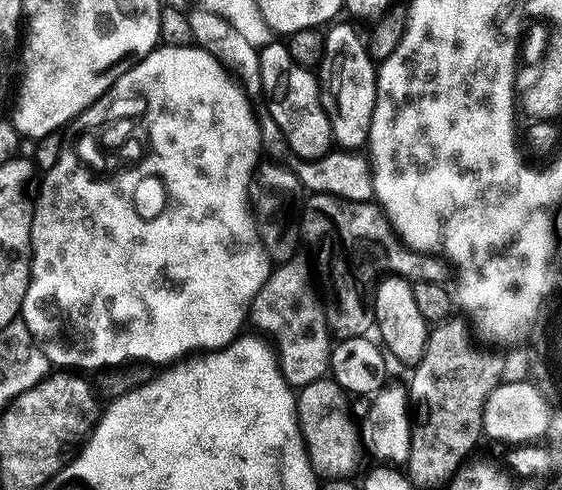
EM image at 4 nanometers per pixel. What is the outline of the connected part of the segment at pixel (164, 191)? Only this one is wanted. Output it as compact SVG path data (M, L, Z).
M192 44L188 46L170 46L158 45L157 49L152 50L145 58L139 58L129 71L123 76L119 76L113 85L118 89L119 95L129 96L132 90L139 90L140 97L146 97L148 102L152 103L151 116L155 124L155 135L153 138L154 153L149 161L145 162L145 166L133 173L125 174L123 178L117 178L113 182L90 182L87 173L82 173L75 164L61 160L56 166L43 174L41 179L41 191L35 194L35 205L33 208L33 223L31 224L31 248L33 256L29 263L29 287L27 288L27 296L23 296L23 304L19 315L20 321L27 324L27 328L31 332L34 340L40 344L42 352L47 356L50 364L57 368L68 368L73 372L89 372L85 370L104 371L106 368L116 368L126 364L158 364L157 362L165 362L161 364L173 364L178 360L184 359L186 356L192 355L194 352L212 352L221 350L224 346L229 346L242 333L241 325L246 325L247 315L249 313L249 303L253 297L259 292L259 288L263 288L263 284L269 279L271 273L271 259L265 250L263 240L257 231L257 219L253 213L251 205L251 183L253 181L253 171L256 170L259 159L262 157L260 128L257 125L257 118L254 114L254 107L251 105L250 97L245 94L241 86L231 77L230 72L225 68L223 63L205 50L203 47Z

